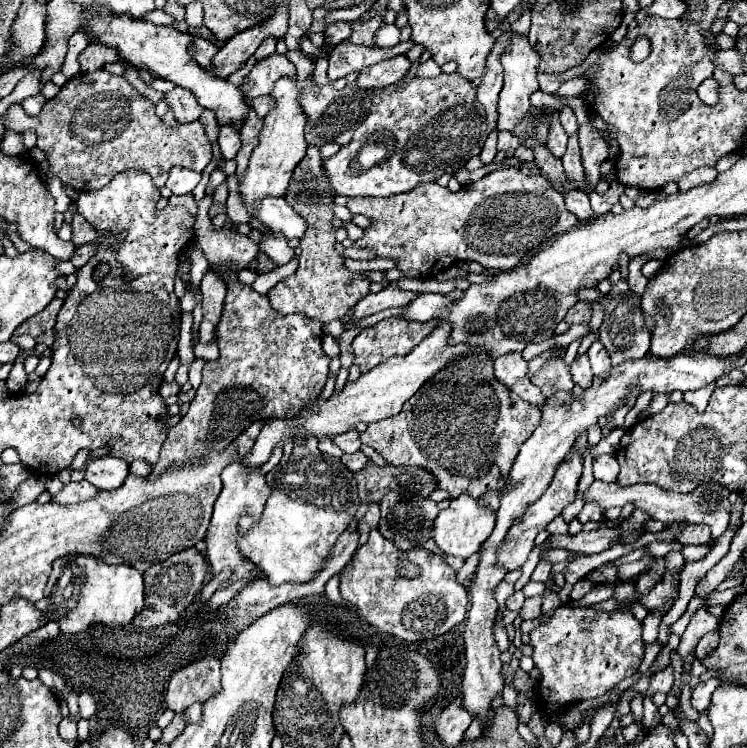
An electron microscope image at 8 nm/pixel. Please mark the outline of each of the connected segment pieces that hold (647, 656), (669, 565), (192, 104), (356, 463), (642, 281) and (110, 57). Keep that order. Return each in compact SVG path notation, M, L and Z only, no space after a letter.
M659 641L655 642L655 644L649 644L645 646L644 659L638 668L639 674L643 674L648 671L649 667L657 658L661 648L662 648L662 645Z
M670 552L665 558L665 569L668 570L678 570L685 563L685 560L681 552Z
M175 88L171 92L165 94L165 100L167 106L173 110L177 122L185 124L185 122L193 122L199 118L199 114L203 112L203 108L197 104L195 96L183 88Z
M359 450L359 452L355 452L355 454L343 454L343 456L341 456L341 462L343 462L351 472L359 472L363 466L367 466L369 458Z
M645 256L631 258L631 262L629 262L629 278L627 278L627 284L629 284L631 292L635 296L641 296L641 298L643 298L643 292L645 292L645 286L647 286L647 278L641 274L641 266L645 262L647 262Z
M93 40L93 42L79 54L81 72L95 72L95 70L99 70L105 62L119 62L119 52L117 52L117 48L107 48L105 44L99 44L99 40Z

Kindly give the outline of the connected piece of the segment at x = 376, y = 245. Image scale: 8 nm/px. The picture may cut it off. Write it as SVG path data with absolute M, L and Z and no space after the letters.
M503 166L487 176L483 176L481 180L477 182L471 182L471 184L465 184L461 186L459 192L449 192L447 188L441 188L439 184L435 182L427 182L427 184L419 184L417 188L413 188L411 192L407 194L399 194L399 196L391 196L391 198L383 198L383 200L375 200L375 198L351 198L347 208L353 212L353 214L365 214L373 220L373 226L369 230L365 230L365 236L361 240L355 242L357 248L371 248L377 252L377 256L387 256L387 258L393 258L397 262L397 268L405 272L407 278L431 278L435 274L439 274L441 270L447 270L453 266L453 262L463 262L463 260L475 260L479 262L483 268L489 268L489 270L509 270L509 268L515 268L517 264L523 262L523 258L527 254L531 254L531 250L535 250L539 244L543 244L545 240L549 240L551 236L555 234L561 234L561 232L567 232L569 228L573 228L579 220L575 214L571 214L565 204L563 204L563 196L559 192L553 190L551 182L545 178L545 176L527 176L523 174L519 168L515 166Z

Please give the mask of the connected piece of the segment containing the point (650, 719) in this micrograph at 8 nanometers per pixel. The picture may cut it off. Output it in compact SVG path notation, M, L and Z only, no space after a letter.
M645 696L643 699L644 717L648 724L659 724L657 718L661 719L658 708L654 705L650 696Z

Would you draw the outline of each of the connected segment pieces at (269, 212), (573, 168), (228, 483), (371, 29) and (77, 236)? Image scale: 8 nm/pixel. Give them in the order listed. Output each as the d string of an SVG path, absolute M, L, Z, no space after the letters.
M263 198L255 208L255 218L259 218L271 232L279 232L287 240L301 238L307 230L305 220L285 202L285 198Z
M577 134L569 136L569 144L567 144L567 150L563 154L563 168L565 168L565 174L571 182L575 182L577 188L585 190L585 176L583 176L583 166L581 166L581 154L579 154L579 138Z
M233 462L229 464L223 474L223 490L215 502L213 508L213 516L211 516L211 524L209 530L205 534L205 544L207 544L207 560L209 560L209 568L211 574L217 576L223 570L231 570L231 578L227 582L223 582L223 588L229 588L231 584L237 584L245 578L257 578L259 570L255 564L251 564L251 560L247 560L237 546L237 520L243 512L249 512L254 520L260 520L261 512L263 512L263 504L267 500L267 496L271 494L271 488L265 484L265 476L259 474L259 468L243 468L241 464Z
M381 12L379 16L373 16L371 20L365 20L365 22L355 20L355 30L353 30L349 42L363 44L363 46L373 46L373 34L383 24L383 14L385 12Z
M75 213L71 222L72 239L76 246L81 246L89 242L95 241L99 236L108 236L108 232L99 234L79 213Z

